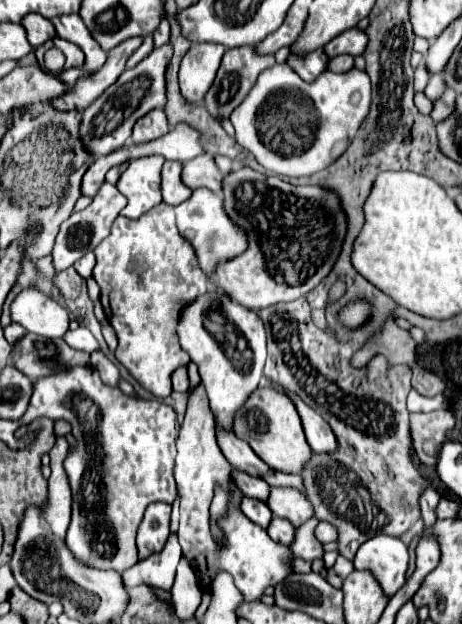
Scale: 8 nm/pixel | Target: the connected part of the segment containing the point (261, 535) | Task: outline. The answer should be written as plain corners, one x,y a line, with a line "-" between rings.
203,385
195,389
189,395
189,405
185,413
185,421
181,425
181,433
177,437
177,459
173,467
173,477
179,491
179,545
183,551
183,557
189,561
197,583
201,591
211,591
211,583
217,573
225,571
233,577
235,587
241,591
245,601
255,601
263,595
265,587
273,587
275,583
283,581
291,569
287,565
287,559
291,557
291,551
287,551
285,545
275,543
267,531
253,521
249,521
241,511
235,507
229,509
225,517
219,519
219,529
223,531
223,543
219,543
209,527
209,505
215,495
217,487
229,489
229,473
231,465
219,451
215,443
215,431
213,431
213,413
207,403
207,395
203,391

